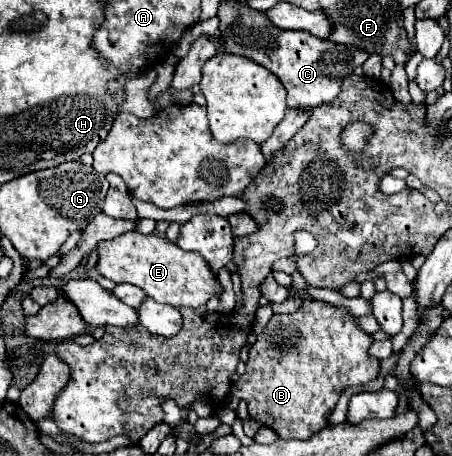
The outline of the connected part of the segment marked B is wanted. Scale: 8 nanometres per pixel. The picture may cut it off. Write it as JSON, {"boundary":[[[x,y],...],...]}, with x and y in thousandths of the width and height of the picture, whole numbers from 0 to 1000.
{"boundary":[[[668,656],[668,669],[659,673],[659,682],[642,686],[642,691],[606,691],[588,717],[588,726],[580,735],[571,735],[566,752],[558,757],[553,774],[549,774],[549,792],[544,792],[544,818],[531,827],[531,836],[522,836],[522,844],[513,849],[513,866],[544,879],[549,888],[549,906],[575,928],[575,932],[588,932],[597,941],[606,941],[619,963],[681,963],[686,954],[695,954],[699,945],[708,945],[717,936],[717,928],[726,923],[726,910],[735,906],[752,862],[765,853],[765,849],[779,849],[779,844],[805,844],[823,831],[836,827],[841,818],[841,792],[832,792],[819,774],[814,774],[814,761],[823,757],[823,735],[814,735],[810,726],[801,726],[788,708],[788,695],[765,678],[765,673],[748,673],[748,669],[730,669],[730,664],[717,664],[717,660],[690,660],[690,656]]]}

